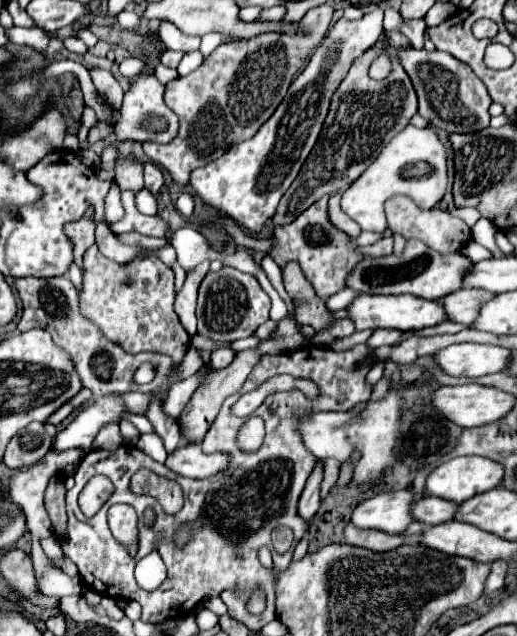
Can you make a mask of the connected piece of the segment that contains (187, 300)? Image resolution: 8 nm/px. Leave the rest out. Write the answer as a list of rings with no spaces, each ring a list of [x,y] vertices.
[[[201,262],[199,266],[195,266],[193,270],[187,272],[185,284],[179,290],[177,298],[175,298],[175,312],[183,324],[183,328],[193,336],[195,334],[195,304],[197,304],[197,290],[199,284],[203,282],[205,274],[209,272],[209,262]]]

